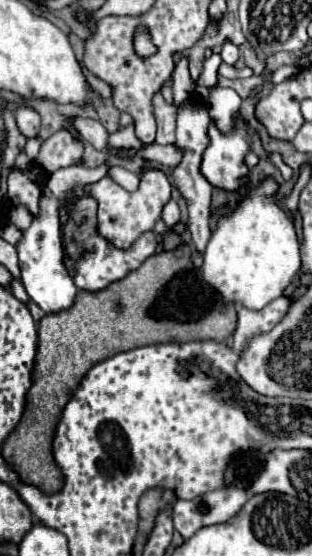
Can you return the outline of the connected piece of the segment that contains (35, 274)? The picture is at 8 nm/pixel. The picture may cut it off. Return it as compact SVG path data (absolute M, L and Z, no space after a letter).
M43 188L39 216L33 218L31 228L23 232L23 238L17 244L23 286L29 294L29 298L37 306L41 306L47 314L71 308L73 302L75 302L75 296L77 296L77 286L73 284L73 278L69 276L69 272L63 264L63 250L61 250L57 212L59 212L59 200L51 194L49 188Z

